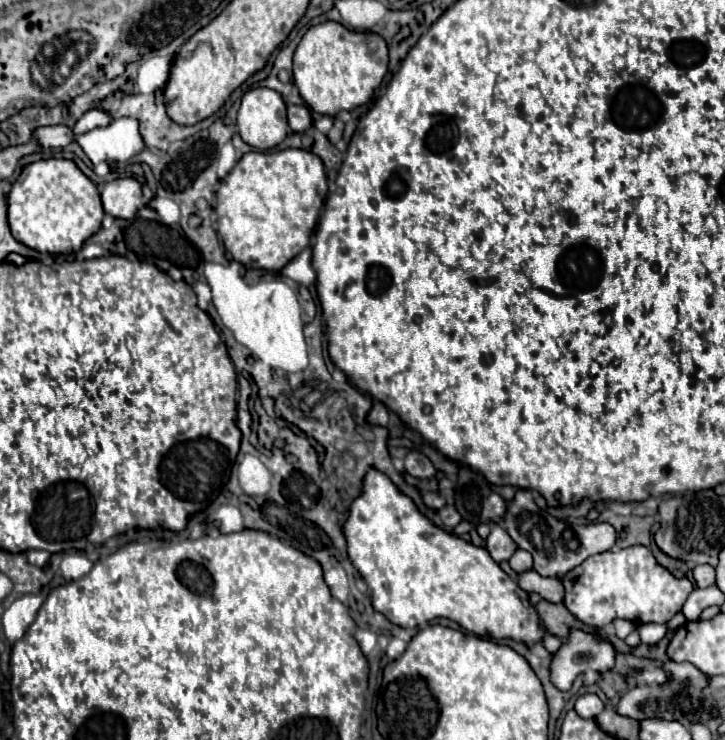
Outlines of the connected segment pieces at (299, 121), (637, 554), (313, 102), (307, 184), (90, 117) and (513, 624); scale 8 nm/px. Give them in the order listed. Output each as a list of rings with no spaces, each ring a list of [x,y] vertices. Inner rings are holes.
[[[289,105],[289,127],[303,133],[311,127],[311,111],[305,105]]]
[[[633,545],[619,551],[603,551],[561,577],[565,587],[563,605],[573,617],[591,627],[611,625],[613,619],[629,619],[633,623],[667,623],[681,611],[693,583],[687,577],[673,577],[669,569],[659,565],[645,545]]]
[[[325,21],[319,25],[313,25],[307,29],[307,33],[303,35],[303,39],[299,41],[295,55],[293,55],[293,81],[299,87],[301,97],[305,99],[305,103],[323,115],[337,115],[339,111],[351,111],[363,103],[367,103],[373,95],[373,91],[381,85],[385,73],[387,73],[387,65],[389,65],[389,51],[387,51],[387,43],[383,41],[381,35],[365,31],[351,31],[347,27],[343,27],[337,21]]]
[[[283,149],[283,151],[251,151],[245,153],[237,165],[221,179],[217,189],[217,233],[235,261],[245,267],[281,271],[303,247],[309,245],[311,233],[317,225],[319,211],[327,198],[327,175],[323,161],[305,149]]]
[[[91,109],[91,111],[87,111],[87,113],[73,125],[73,133],[75,133],[75,135],[83,135],[83,133],[95,129],[95,127],[105,127],[107,123],[111,123],[109,113],[99,111],[99,109]]]
[[[375,467],[363,477],[363,491],[353,499],[349,517],[341,525],[347,541],[347,553],[353,567],[359,571],[371,591],[371,605],[383,613],[393,625],[399,627],[423,627],[425,621],[435,617],[447,617],[459,623],[463,629],[487,637],[487,639],[515,639],[521,643],[539,643],[543,637],[541,619],[537,609],[531,605],[529,595],[491,559],[487,549],[475,547],[465,539],[433,525],[413,503],[411,497],[403,495],[393,481]]]

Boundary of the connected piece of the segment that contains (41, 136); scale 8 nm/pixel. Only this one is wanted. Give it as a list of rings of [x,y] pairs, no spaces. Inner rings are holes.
[[[65,125],[37,127],[33,131],[33,137],[43,149],[61,149],[61,147],[69,145],[75,139],[75,135],[71,135],[71,129],[65,127]]]

